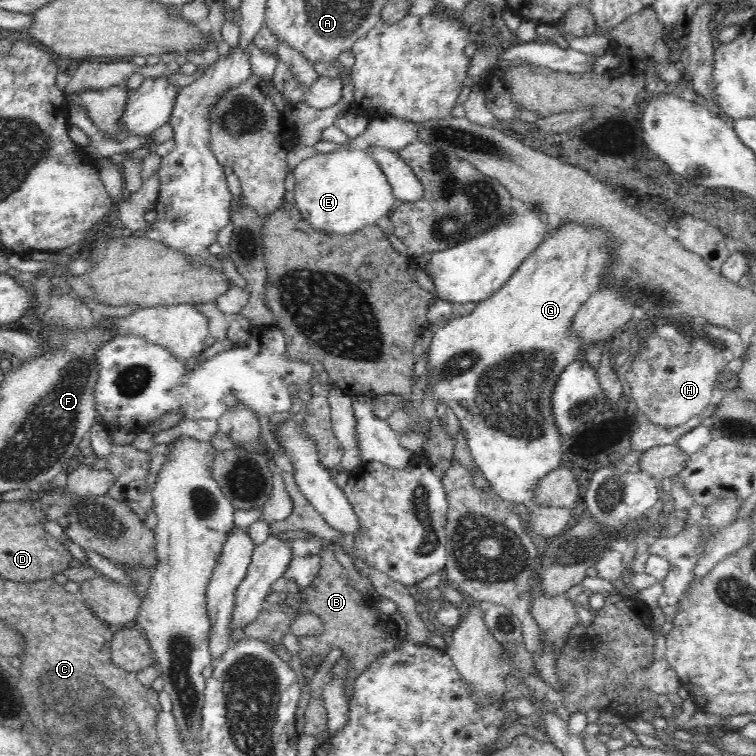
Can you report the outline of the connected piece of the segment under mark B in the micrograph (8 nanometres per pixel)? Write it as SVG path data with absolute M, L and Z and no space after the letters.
M333 545L324 547L319 552L321 558L321 568L315 580L309 584L309 587L301 590L299 598L303 600L305 608L312 614L320 617L324 625L324 632L318 636L299 636L300 645L299 656L302 661L319 656L323 661L328 652L334 648L342 650L342 657L347 660L346 674L344 679L345 695L348 699L354 692L354 682L370 664L382 654L390 652L392 648L398 648L399 643L394 640L392 635L388 635L386 626L382 628L380 624L386 622L386 615L370 605L372 599L364 597L350 585L350 578L344 574L344 566L334 555Z

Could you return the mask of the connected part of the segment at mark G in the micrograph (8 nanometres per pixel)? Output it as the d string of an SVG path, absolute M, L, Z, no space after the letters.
M580 222L562 224L556 229L554 234L550 234L540 243L540 246L512 274L510 280L504 284L504 287L494 293L491 298L480 302L468 316L460 318L451 317L445 325L434 329L434 337L428 350L427 370L430 371L430 374L427 374L427 388L429 388L429 393L437 403L437 406L450 407L457 414L461 428L464 430L466 445L468 445L470 453L472 453L474 462L486 477L491 490L499 495L502 500L524 504L528 508L534 506L535 490L533 490L533 486L543 476L546 476L546 474L560 466L560 458L563 454L561 451L563 440L560 437L560 431L558 431L555 425L551 396L553 388L556 386L556 382L558 382L558 376L561 376L562 372L578 359L580 349L586 347L586 343L570 331L570 326L572 326L572 320L574 320L576 312L582 308L582 304L586 303L586 300L590 298L592 293L600 290L599 284L605 279L605 274L611 265L612 257L609 236L605 234L605 230L593 228L593 226L584 226Z

